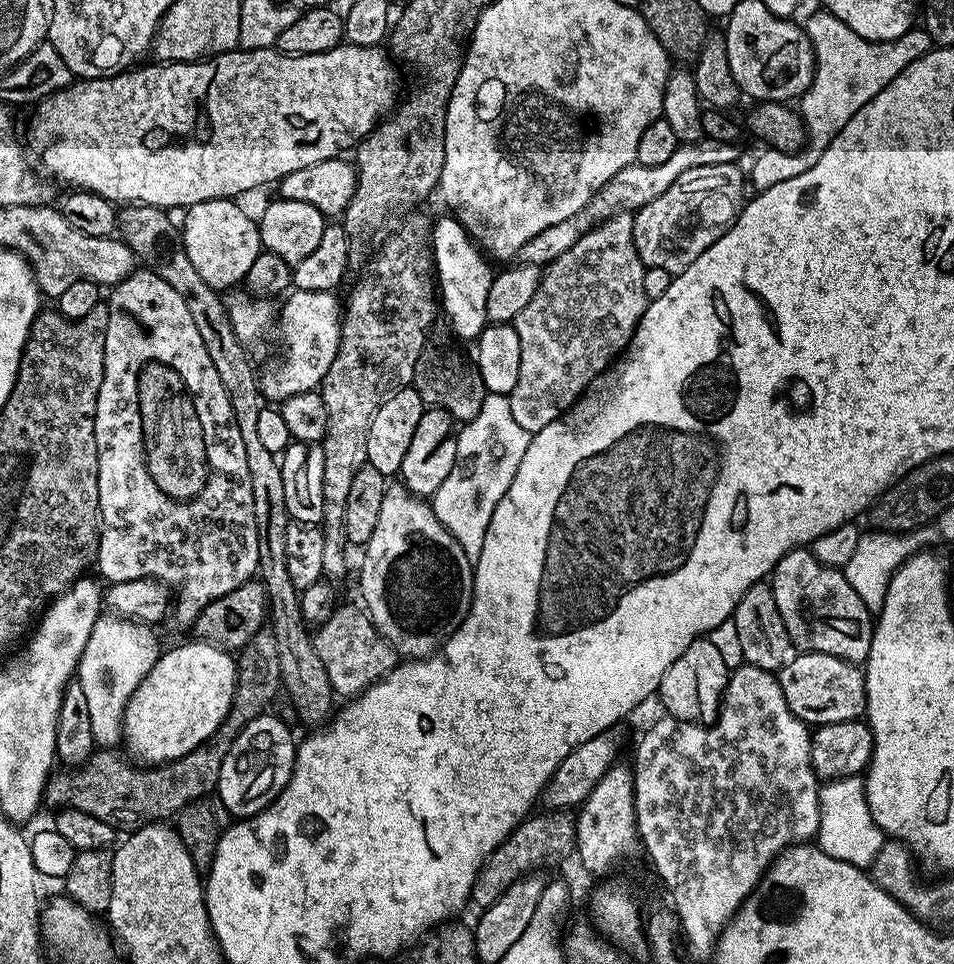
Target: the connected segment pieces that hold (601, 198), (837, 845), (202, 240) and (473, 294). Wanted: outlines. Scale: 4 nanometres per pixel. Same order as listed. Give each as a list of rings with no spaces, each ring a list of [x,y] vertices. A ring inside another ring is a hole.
[[[704,137],[695,140],[694,143],[681,143],[670,156],[669,161],[662,162],[659,166],[642,166],[634,163],[630,167],[624,167],[592,196],[586,207],[578,215],[572,215],[557,225],[550,226],[542,233],[535,235],[530,242],[526,242],[519,248],[516,258],[519,263],[535,264],[537,266],[547,265],[565,253],[589,229],[597,226],[604,220],[617,214],[617,212],[635,212],[643,205],[648,205],[658,198],[658,195],[665,193],[666,190],[677,180],[677,176],[684,174],[686,170],[693,169],[694,166],[712,166],[733,164],[739,161],[739,143],[722,142]]]
[[[843,776],[841,780],[829,780],[820,784],[820,825],[814,840],[821,850],[830,854],[830,858],[838,858],[838,862],[846,862],[856,868],[871,869],[885,839],[884,831],[876,825],[870,814],[870,806],[864,797],[864,781],[860,776]]]
[[[232,198],[207,200],[192,205],[183,213],[182,239],[186,254],[190,254],[194,270],[202,274],[202,282],[217,290],[235,289],[235,284],[243,281],[254,258],[262,251],[259,223],[253,217],[251,220],[236,204],[239,203]]]
[[[445,216],[437,220],[430,230],[430,256],[434,276],[438,278],[436,288],[442,298],[442,306],[451,330],[460,338],[475,340],[481,330],[487,327],[485,314],[486,294],[495,276],[493,265],[475,244],[475,241],[464,227],[453,216]]]

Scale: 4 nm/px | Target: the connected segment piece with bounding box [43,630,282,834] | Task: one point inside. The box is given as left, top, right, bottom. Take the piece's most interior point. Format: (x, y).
(125, 797)

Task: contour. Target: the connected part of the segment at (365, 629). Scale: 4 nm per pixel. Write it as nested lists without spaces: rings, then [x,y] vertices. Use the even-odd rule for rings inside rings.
[[[337,607],[324,624],[315,629],[312,645],[326,668],[332,683],[332,691],[337,697],[351,698],[365,692],[376,680],[382,680],[396,667],[398,653],[381,636],[374,622],[363,607]]]

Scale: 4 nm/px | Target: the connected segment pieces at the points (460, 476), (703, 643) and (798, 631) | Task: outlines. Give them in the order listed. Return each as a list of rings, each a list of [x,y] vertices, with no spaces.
[[[491,394],[485,395],[478,414],[474,414],[474,418],[470,418],[461,428],[464,429],[459,429],[456,437],[454,466],[450,470],[450,474],[446,474],[446,482],[442,482],[442,486],[438,486],[436,493],[430,497],[430,503],[433,510],[436,511],[438,522],[442,522],[442,526],[456,539],[458,546],[462,546],[462,550],[467,554],[469,560],[474,562],[478,558],[478,554],[482,554],[482,542],[486,540],[486,530],[490,526],[490,518],[494,514],[502,494],[510,486],[510,482],[518,470],[518,462],[522,462],[522,454],[526,454],[530,433],[522,430],[522,426],[518,426],[517,420],[514,419],[514,414],[510,414],[508,398]]]
[[[709,638],[695,640],[684,651],[682,658],[666,670],[660,683],[658,700],[664,703],[663,711],[677,720],[711,722],[720,714],[720,701],[724,699],[724,688],[728,685],[730,669],[722,662],[717,647]]]
[[[801,546],[778,561],[770,583],[774,602],[778,602],[778,614],[782,614],[782,622],[786,622],[786,630],[797,649],[830,654],[851,664],[867,661],[874,616],[862,598],[858,598],[854,586],[846,582],[841,569],[818,562],[807,547]]]

